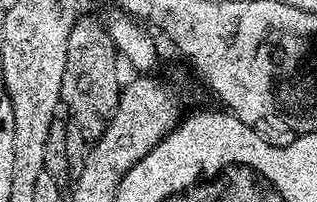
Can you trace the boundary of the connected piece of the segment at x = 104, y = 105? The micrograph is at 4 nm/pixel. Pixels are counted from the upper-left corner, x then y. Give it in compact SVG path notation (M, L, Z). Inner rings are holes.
M78 16L71 27L71 39L67 39L67 67L63 67L63 87L61 88L61 105L69 108L71 121L78 125L89 143L98 141L111 119L115 115L115 107L119 107L123 80L117 74L119 54L113 46L108 28L101 25L93 17Z

